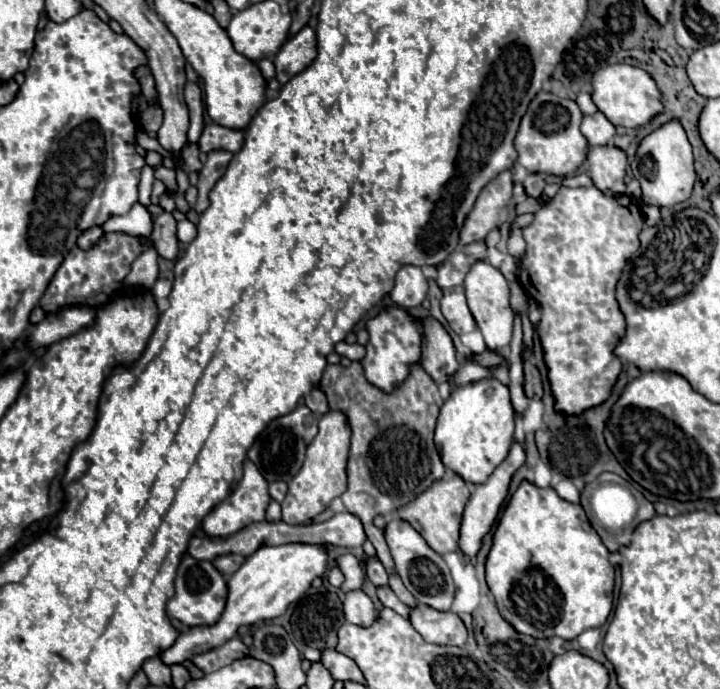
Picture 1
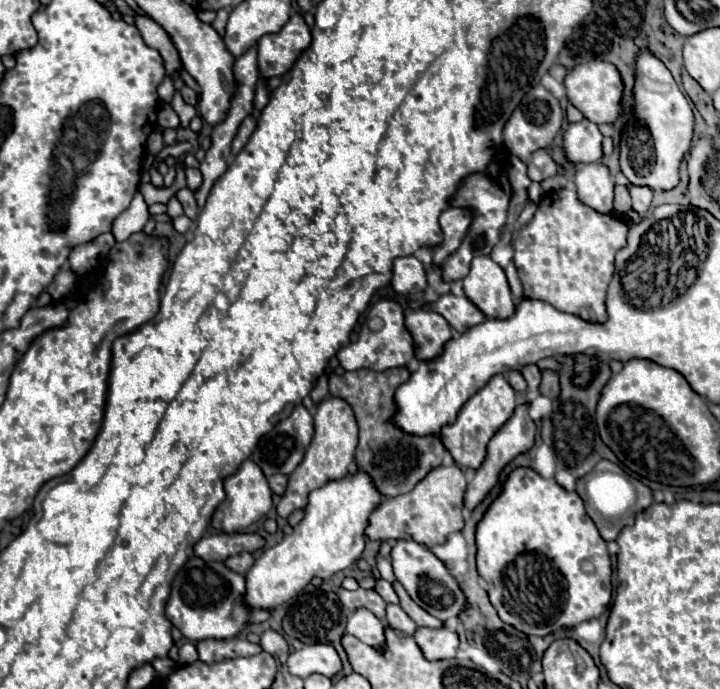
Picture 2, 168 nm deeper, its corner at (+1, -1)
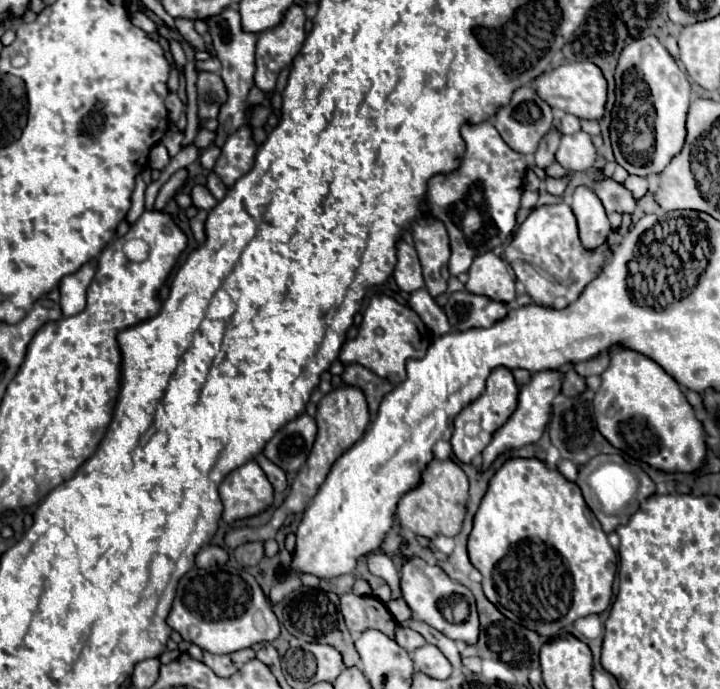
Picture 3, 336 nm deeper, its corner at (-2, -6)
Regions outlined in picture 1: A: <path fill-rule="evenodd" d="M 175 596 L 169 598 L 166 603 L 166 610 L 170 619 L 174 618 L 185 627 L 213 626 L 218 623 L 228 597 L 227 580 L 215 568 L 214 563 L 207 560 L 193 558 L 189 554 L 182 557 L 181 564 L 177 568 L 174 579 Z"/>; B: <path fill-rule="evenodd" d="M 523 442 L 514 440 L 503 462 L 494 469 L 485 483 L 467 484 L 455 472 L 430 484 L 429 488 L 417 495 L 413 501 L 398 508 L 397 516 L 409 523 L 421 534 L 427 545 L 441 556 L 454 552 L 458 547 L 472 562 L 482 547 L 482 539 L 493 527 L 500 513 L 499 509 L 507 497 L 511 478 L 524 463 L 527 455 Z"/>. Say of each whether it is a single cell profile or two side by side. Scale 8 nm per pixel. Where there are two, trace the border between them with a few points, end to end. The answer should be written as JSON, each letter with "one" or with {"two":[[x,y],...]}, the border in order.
{"A":"one","B":{"two":[[472,487],[462,510],[458,546]]}}

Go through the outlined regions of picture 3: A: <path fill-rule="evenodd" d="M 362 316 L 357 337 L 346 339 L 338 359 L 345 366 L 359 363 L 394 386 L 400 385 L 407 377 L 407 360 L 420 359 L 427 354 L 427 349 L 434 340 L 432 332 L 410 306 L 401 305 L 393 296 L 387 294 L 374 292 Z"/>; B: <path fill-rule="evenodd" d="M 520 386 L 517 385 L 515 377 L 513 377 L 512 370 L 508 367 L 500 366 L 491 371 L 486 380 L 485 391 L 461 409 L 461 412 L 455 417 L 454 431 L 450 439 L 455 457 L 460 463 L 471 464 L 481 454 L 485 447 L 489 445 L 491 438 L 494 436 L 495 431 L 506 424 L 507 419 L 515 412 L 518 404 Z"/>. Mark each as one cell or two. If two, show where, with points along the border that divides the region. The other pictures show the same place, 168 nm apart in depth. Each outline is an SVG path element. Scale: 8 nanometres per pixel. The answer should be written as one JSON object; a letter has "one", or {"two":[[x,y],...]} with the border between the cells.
{"A":"one","B":"one"}

